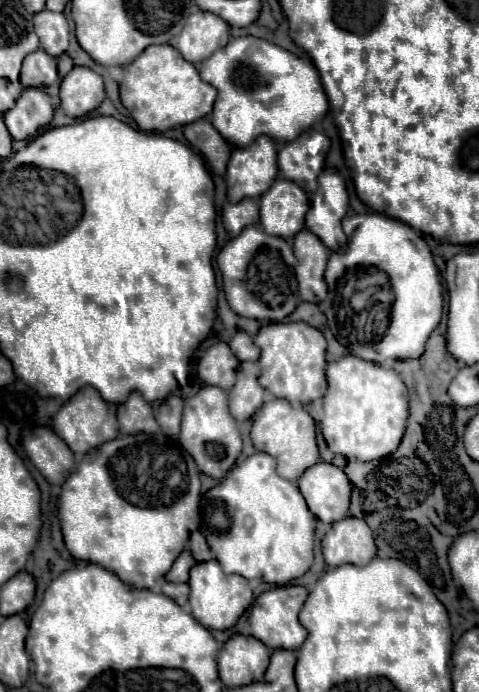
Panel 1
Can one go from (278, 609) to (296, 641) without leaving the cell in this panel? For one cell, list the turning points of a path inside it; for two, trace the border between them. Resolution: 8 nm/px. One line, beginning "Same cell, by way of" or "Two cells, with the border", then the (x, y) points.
Same cell, by way of (279, 628), (295, 642)

